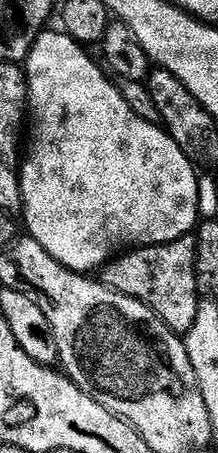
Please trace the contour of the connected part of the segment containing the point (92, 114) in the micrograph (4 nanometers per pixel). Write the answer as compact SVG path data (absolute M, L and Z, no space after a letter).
M45 28L36 36L36 42L32 50L28 52L26 62L26 76L28 79L28 103L27 116L30 118L30 128L26 133L26 148L22 153L20 162L20 190L22 191L22 214L24 213L24 225L27 236L33 237L58 263L62 263L67 269L73 269L76 273L91 274L91 269L99 270L113 260L125 247L143 247L145 245L165 245L171 241L177 241L180 237L189 236L195 230L201 220L199 213L199 176L197 166L191 161L180 145L159 124L144 121L128 105L123 92L111 81L103 68L96 66L96 61L91 57L89 50L76 41L69 33L59 28Z

